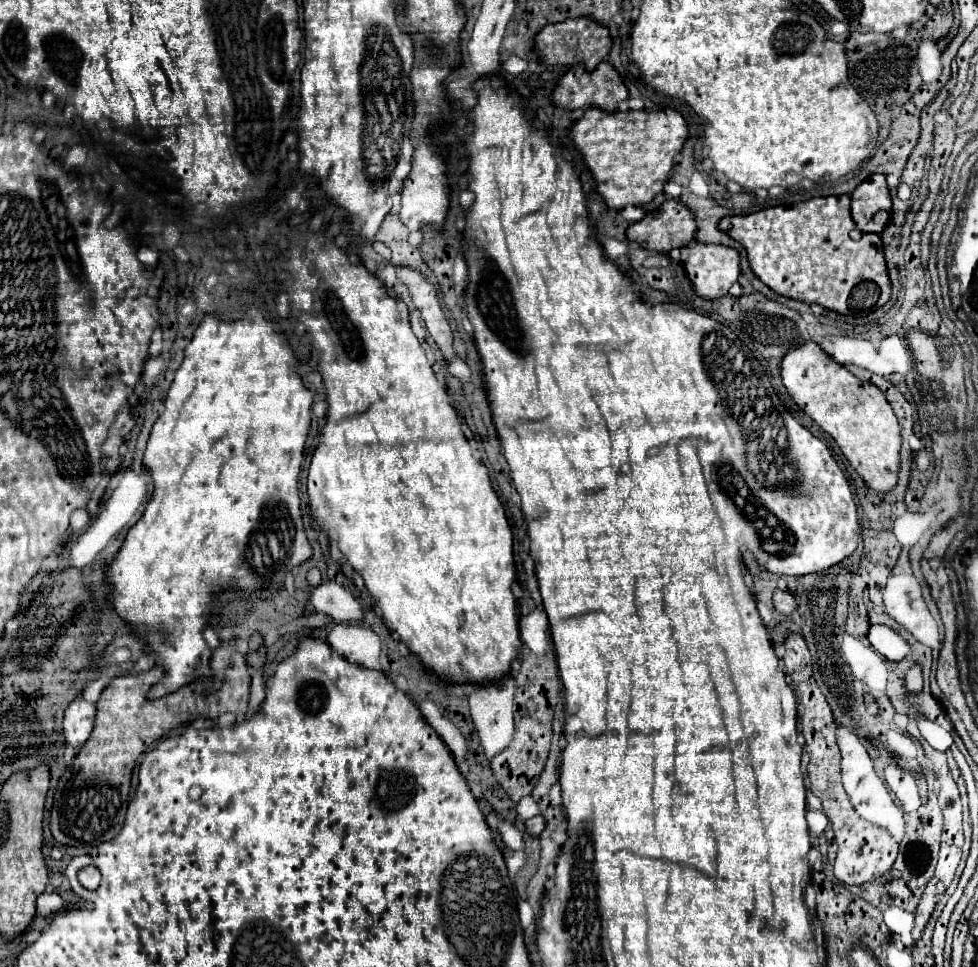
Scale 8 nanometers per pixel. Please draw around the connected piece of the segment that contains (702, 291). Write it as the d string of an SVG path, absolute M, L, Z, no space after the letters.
M695 242L681 248L681 260L693 290L707 300L725 296L741 274L739 252L723 244Z

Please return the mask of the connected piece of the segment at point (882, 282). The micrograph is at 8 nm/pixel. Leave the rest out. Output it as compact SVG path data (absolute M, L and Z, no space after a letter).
M847 194L811 198L787 208L763 208L745 216L725 216L719 226L745 246L755 276L781 296L819 304L845 316L865 316L891 298L881 236L851 238L855 222Z

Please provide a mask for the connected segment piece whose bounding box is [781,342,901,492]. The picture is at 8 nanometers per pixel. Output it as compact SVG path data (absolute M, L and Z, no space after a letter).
M807 342L785 354L781 378L797 406L833 436L849 464L869 488L875 492L889 492L895 488L901 460L901 424L885 394L875 384L853 376L815 342Z

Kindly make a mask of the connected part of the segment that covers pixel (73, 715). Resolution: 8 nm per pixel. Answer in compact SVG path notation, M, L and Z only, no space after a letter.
M77 694L75 700L67 706L63 720L65 740L75 748L75 752L79 752L79 748L91 736L93 720L95 720L95 704L83 700L83 694Z

